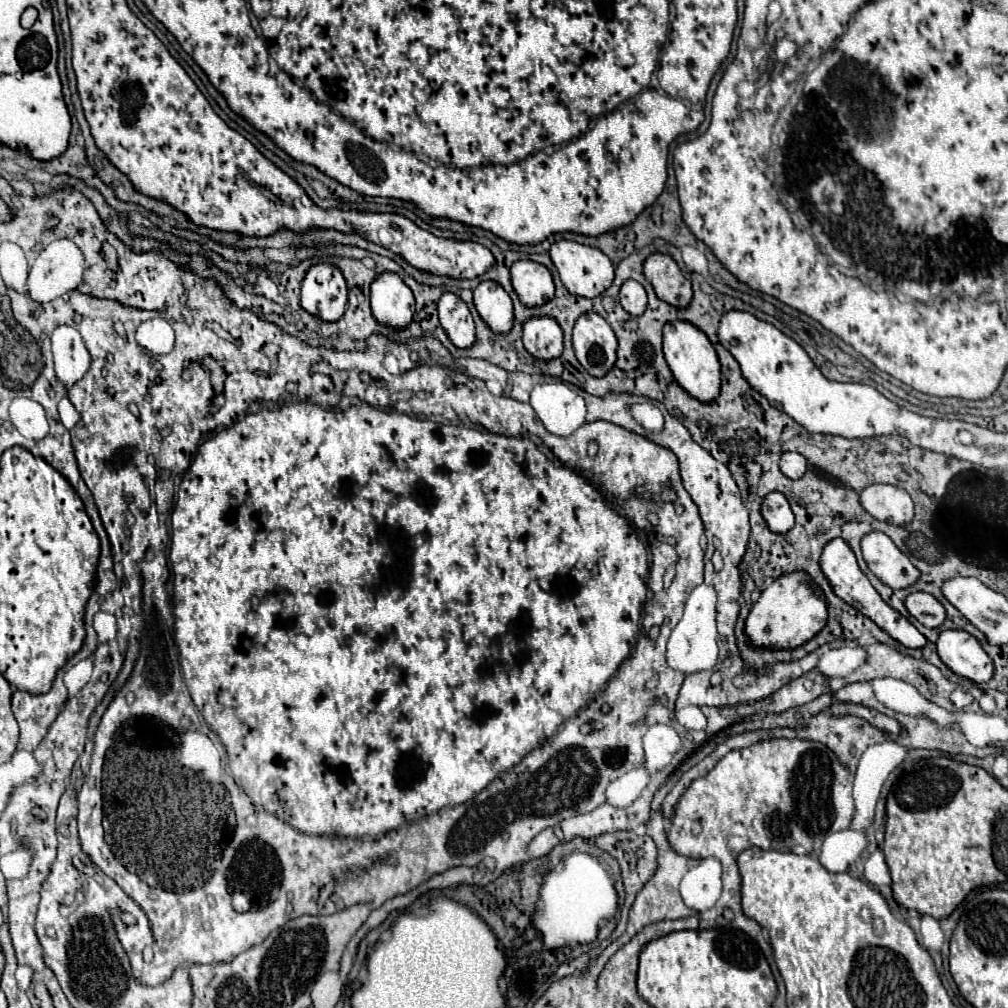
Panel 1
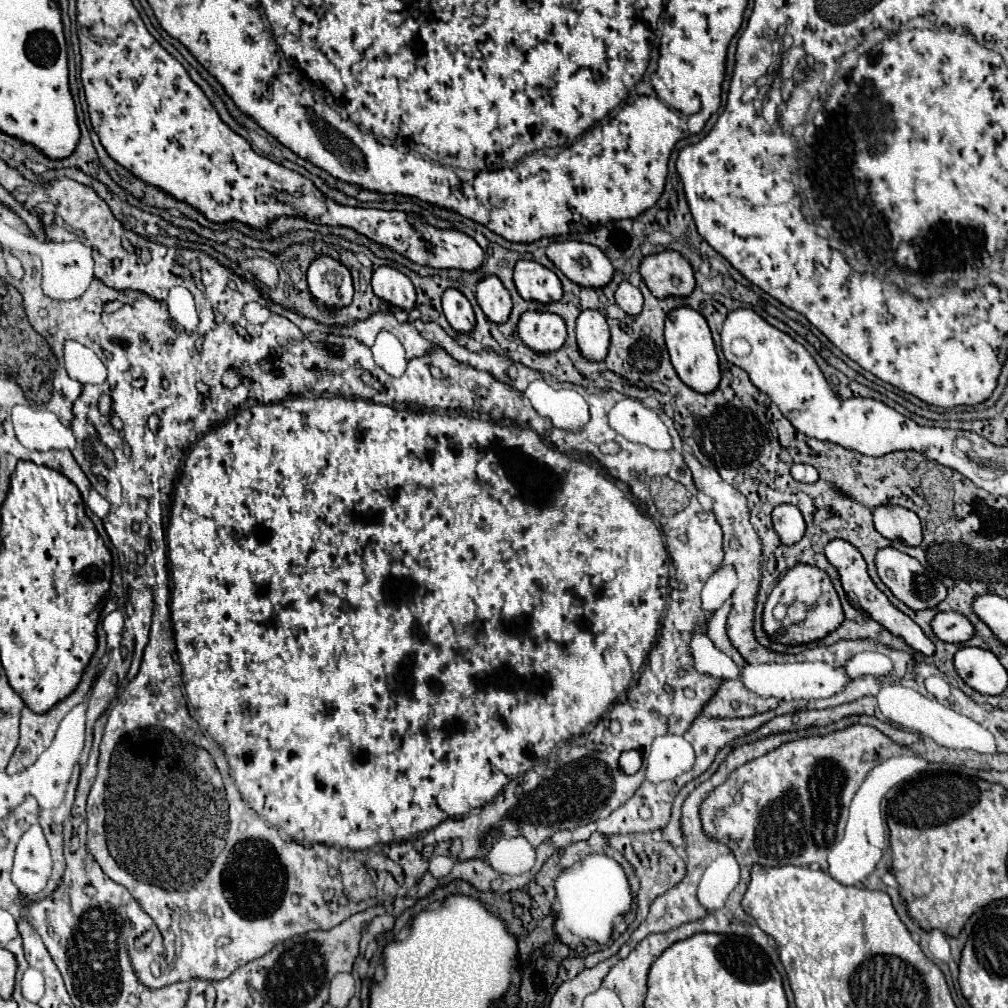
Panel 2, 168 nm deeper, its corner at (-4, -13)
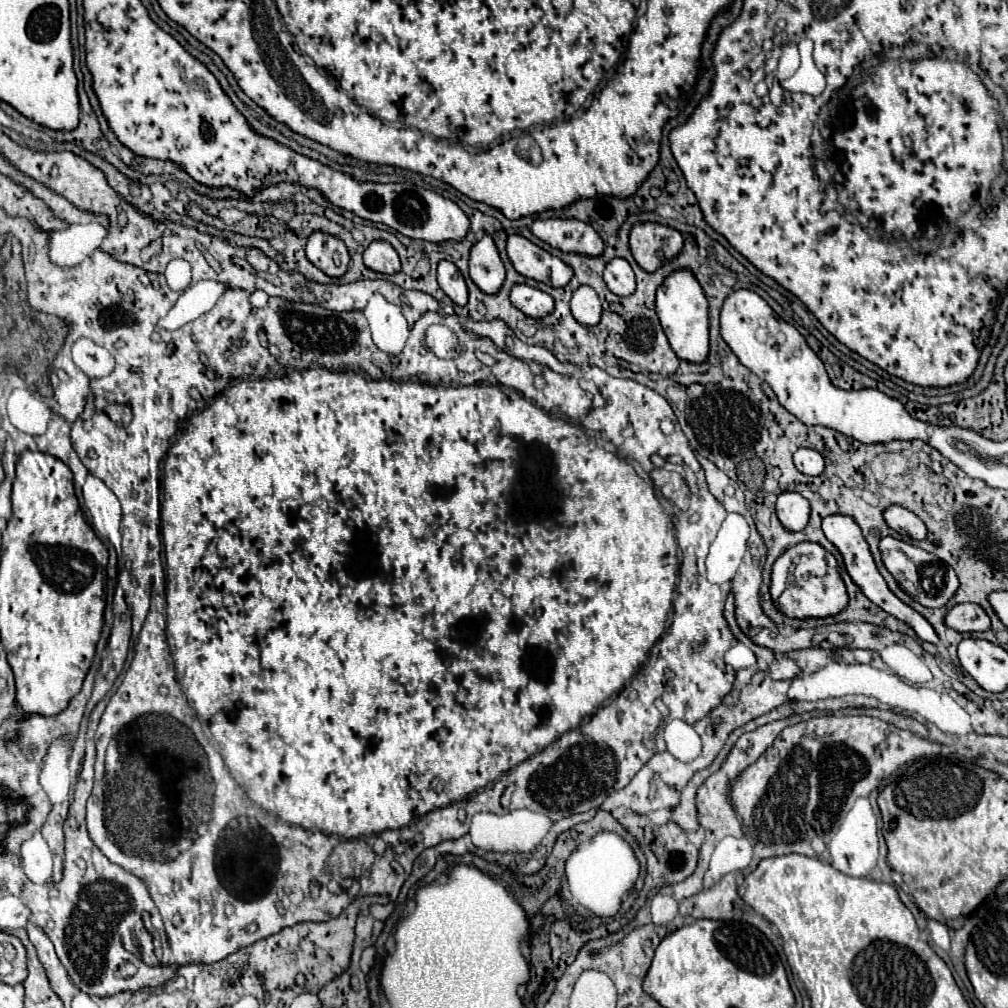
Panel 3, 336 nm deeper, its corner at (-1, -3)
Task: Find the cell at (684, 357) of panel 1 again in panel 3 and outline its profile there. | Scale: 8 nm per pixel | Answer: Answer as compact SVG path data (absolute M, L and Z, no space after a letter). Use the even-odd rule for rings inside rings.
M682 268L674 270L674 274L666 276L662 286L656 290L656 314L660 318L660 324L664 328L664 334L670 340L672 350L676 352L678 358L688 360L688 362L704 362L708 356L708 302L704 296L704 290L696 276Z

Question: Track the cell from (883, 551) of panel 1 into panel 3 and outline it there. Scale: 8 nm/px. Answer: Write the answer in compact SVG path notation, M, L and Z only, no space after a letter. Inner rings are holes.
M886 536L886 538L880 540L880 552L882 552L882 560L884 560L886 568L896 578L900 588L910 598L920 602L922 606L940 608L958 592L960 580L958 580L954 568L950 564L942 562L938 556L934 556L934 554L930 554L930 552L918 548L918 546L906 544L906 542L898 540L898 538L892 538L892 536Z

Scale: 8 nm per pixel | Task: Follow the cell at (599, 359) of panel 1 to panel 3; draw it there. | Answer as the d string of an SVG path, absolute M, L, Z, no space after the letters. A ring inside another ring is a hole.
M580 286L572 294L572 314L584 326L594 326L600 322L602 306L596 290L592 286Z

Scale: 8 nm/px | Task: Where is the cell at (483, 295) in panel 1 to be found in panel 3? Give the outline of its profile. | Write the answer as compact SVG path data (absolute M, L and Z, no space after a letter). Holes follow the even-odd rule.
M484 234L470 250L470 278L486 294L498 292L504 282L504 264L490 234Z

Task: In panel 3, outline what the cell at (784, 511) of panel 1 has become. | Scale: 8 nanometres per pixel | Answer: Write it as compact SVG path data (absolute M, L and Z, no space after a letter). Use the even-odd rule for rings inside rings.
M782 492L776 502L776 514L786 530L800 532L810 520L810 504L798 492Z

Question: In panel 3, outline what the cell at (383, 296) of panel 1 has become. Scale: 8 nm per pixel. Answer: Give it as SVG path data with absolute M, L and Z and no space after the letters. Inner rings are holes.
M374 240L364 250L364 264L376 272L394 274L400 270L400 258L394 246L386 240Z

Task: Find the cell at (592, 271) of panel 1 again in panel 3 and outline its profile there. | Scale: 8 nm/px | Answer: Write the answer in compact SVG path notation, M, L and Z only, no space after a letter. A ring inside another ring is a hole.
M536 218L530 226L532 234L562 252L578 252L586 256L600 256L604 242L598 232L576 218Z

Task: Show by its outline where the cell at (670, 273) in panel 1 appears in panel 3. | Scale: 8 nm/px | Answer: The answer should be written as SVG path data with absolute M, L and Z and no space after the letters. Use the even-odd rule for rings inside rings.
M640 222L630 230L630 252L646 270L658 270L666 260L682 250L682 234L666 224Z

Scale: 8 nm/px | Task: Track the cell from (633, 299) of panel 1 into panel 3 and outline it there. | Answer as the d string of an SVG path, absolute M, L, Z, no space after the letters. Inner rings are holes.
M612 258L604 268L604 282L616 296L630 296L636 290L632 266L624 258Z

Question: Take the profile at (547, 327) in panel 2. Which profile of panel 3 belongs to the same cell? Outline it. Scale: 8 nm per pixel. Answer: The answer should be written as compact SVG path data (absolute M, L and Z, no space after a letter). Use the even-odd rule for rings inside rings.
M514 284L510 300L518 310L522 310L530 318L544 318L554 310L554 300L550 298L550 294L528 284Z

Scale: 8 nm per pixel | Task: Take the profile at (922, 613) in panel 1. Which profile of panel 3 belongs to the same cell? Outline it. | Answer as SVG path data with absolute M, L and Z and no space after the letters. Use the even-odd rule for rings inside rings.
M956 604L946 614L946 624L958 632L984 632L990 628L990 618L978 604Z

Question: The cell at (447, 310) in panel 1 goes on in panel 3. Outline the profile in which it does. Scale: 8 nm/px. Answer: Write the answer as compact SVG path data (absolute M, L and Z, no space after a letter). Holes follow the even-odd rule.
M448 260L438 262L438 284L454 304L464 306L468 302L468 288L464 276L454 262Z

